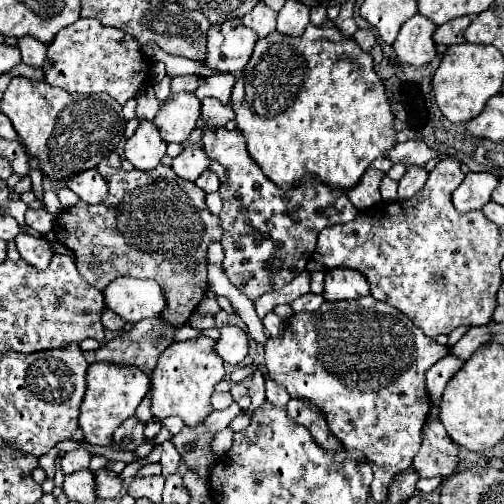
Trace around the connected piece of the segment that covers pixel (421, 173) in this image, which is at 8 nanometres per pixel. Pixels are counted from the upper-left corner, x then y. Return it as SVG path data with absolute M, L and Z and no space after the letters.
M407 167L405 177L399 181L399 199L411 199L417 191L423 189L427 181L427 171L417 169L417 167Z

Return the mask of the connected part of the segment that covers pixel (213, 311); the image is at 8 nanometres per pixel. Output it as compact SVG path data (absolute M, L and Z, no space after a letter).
M209 291L207 297L203 297L203 303L199 303L199 315L201 315L201 317L203 317L203 315L217 315L219 311L221 311L221 307L217 305L213 291Z

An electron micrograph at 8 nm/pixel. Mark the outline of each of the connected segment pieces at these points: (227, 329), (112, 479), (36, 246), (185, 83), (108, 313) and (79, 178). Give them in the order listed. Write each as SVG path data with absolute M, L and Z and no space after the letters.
M231 325L221 327L221 337L217 339L215 351L221 355L221 359L227 365L231 365L231 367L239 365L249 353L249 343L247 343L245 331L239 327L231 327Z
M99 469L93 473L97 479L97 491L99 491L99 499L117 499L119 491L123 487L123 479L109 471L109 469Z
M19 233L15 243L17 243L17 249L21 253L21 259L27 261L29 265L37 267L37 269L45 269L49 265L49 261L53 259L53 255L55 255L51 243L43 237L35 239L27 233Z
M179 75L179 77L171 77L171 93L177 91L195 91L199 87L201 77L197 75Z
M111 309L103 311L103 327L109 331L121 331L123 329L123 319L119 319L119 315L115 315Z
M97 169L83 171L83 175L75 175L75 177L67 179L67 187L71 191L75 191L81 197L81 201L91 203L91 205L103 203L105 197L109 195L107 181L101 177L101 173Z

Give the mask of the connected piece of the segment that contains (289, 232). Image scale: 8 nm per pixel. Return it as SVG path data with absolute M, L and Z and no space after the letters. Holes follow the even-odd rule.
M205 127L203 143L205 153L211 159L217 157L227 171L227 179L219 187L219 195L223 199L223 209L219 213L223 227L221 245L225 249L223 269L231 285L235 285L251 301L259 299L267 291L281 289L285 283L297 277L313 257L317 235L325 227L349 223L359 215L357 207L343 191L329 189L313 177L305 179L295 189L279 189L263 175L253 159L249 159L245 139L237 129ZM271 257L279 257L283 261L283 269L279 273L267 273L265 265L271 261Z

